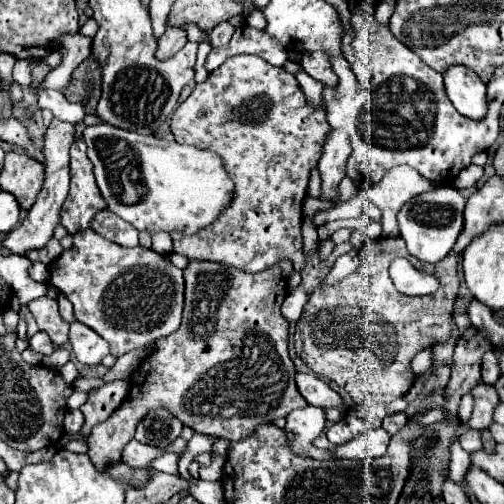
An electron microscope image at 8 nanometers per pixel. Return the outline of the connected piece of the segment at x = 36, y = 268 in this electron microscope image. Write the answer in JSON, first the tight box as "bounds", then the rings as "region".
{"bounds":[30,263,48,283],"region":[[[34,263],[30,269],[30,275],[38,283],[48,283],[48,267],[44,263]]]}

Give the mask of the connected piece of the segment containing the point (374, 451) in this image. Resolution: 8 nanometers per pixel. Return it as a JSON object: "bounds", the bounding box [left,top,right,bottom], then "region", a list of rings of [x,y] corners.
{"bounds":[334,427,392,459],"region":[[[380,427],[380,429],[374,429],[374,431],[358,435],[356,439],[348,441],[346,445],[336,447],[334,453],[338,457],[344,457],[344,459],[374,459],[374,457],[382,457],[386,453],[386,449],[388,449],[390,437],[392,435],[384,427]]]}

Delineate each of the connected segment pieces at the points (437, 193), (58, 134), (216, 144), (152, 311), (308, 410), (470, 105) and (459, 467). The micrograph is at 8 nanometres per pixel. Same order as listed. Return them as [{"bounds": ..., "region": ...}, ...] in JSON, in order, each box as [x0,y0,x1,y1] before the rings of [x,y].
[{"bounds":[398,187,466,263],"region":[[[438,187],[428,193],[420,193],[418,197],[412,197],[412,201],[404,203],[398,211],[398,227],[400,237],[406,241],[408,251],[428,263],[440,261],[446,253],[452,251],[458,233],[462,231],[462,209],[464,209],[466,197],[460,195],[454,187]]]},{"bounds":[4,119,74,255],"region":[[[52,119],[52,123],[48,125],[46,129],[46,135],[44,135],[44,147],[42,147],[42,155],[44,155],[44,169],[46,169],[46,179],[44,179],[44,185],[40,189],[40,193],[28,213],[28,217],[24,219],[24,223],[6,233],[4,237],[4,245],[8,249],[12,249],[12,253],[16,255],[24,255],[26,251],[30,249],[40,249],[48,243],[48,239],[52,237],[52,231],[54,227],[60,223],[60,207],[62,207],[62,201],[66,199],[66,193],[68,193],[68,185],[70,185],[70,169],[68,169],[68,149],[74,141],[74,125],[72,123],[66,123],[66,121],[60,121],[60,119]]]},{"bounds":[170,57,330,273],"region":[[[230,57],[222,67],[214,69],[204,83],[196,83],[190,97],[174,111],[170,127],[178,143],[214,151],[224,161],[224,169],[234,181],[232,201],[220,217],[212,221],[212,225],[206,225],[194,235],[178,231],[170,233],[174,251],[188,259],[216,261],[246,273],[258,273],[282,259],[288,259],[294,263],[294,271],[300,273],[304,269],[302,205],[306,199],[310,171],[320,161],[322,141],[326,139],[330,125],[326,121],[326,111],[308,103],[296,77],[286,73],[282,67],[262,61],[262,57]]]},{"bounds":[50,229,184,357],"region":[[[82,229],[74,233],[72,249],[50,263],[50,283],[74,305],[76,319],[110,343],[114,357],[156,343],[180,327],[184,307],[182,269],[172,265],[168,255],[152,249],[126,249],[92,229]]]},{"bounds":[286,405,334,459],"region":[[[316,405],[294,409],[286,417],[286,433],[294,443],[294,451],[312,459],[334,459],[328,449],[320,449],[312,445],[312,441],[324,431],[324,427],[326,427],[326,413],[322,407]]]},{"bounds":[442,65,486,119],"region":[[[450,65],[442,77],[450,101],[462,115],[470,119],[486,115],[486,85],[474,71],[464,65]]]},{"bounds":[449,425,471,485],"region":[[[459,425],[458,431],[456,431],[456,439],[450,446],[451,462],[449,477],[459,485],[464,483],[464,475],[471,463],[469,454],[463,448],[459,448],[458,442],[462,433],[464,433],[464,429]]]}]

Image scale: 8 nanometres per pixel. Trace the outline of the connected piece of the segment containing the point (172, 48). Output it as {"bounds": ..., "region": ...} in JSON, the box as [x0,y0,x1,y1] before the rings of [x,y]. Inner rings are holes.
{"bounds":[158,27,186,59],"region":[[[166,27],[164,35],[158,39],[158,57],[166,59],[172,57],[174,53],[178,53],[184,45],[186,45],[186,31],[182,31],[180,27]]]}

